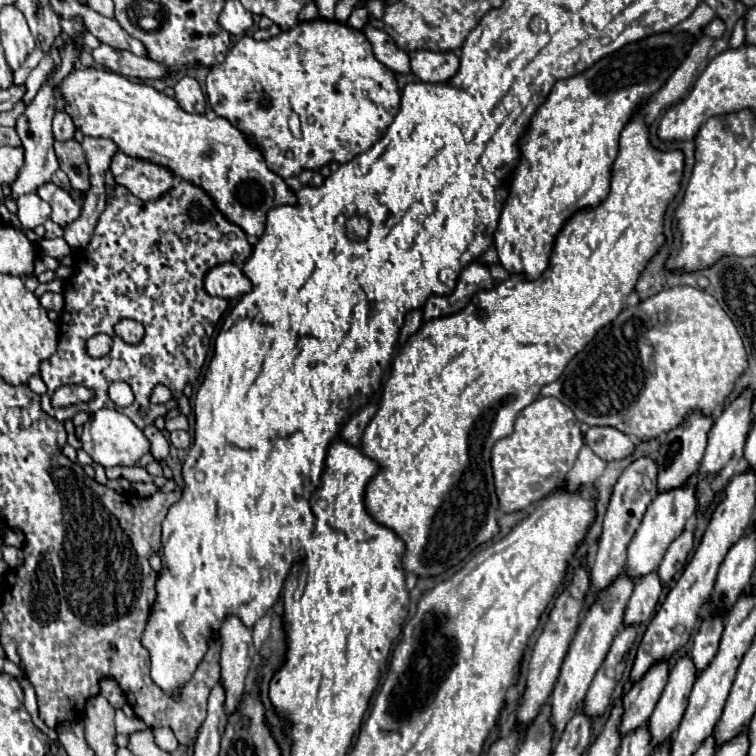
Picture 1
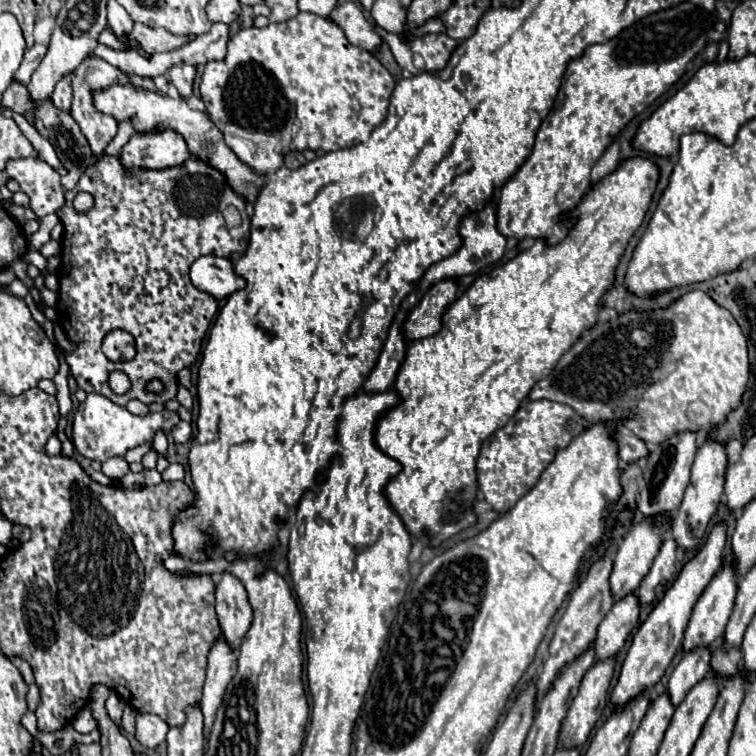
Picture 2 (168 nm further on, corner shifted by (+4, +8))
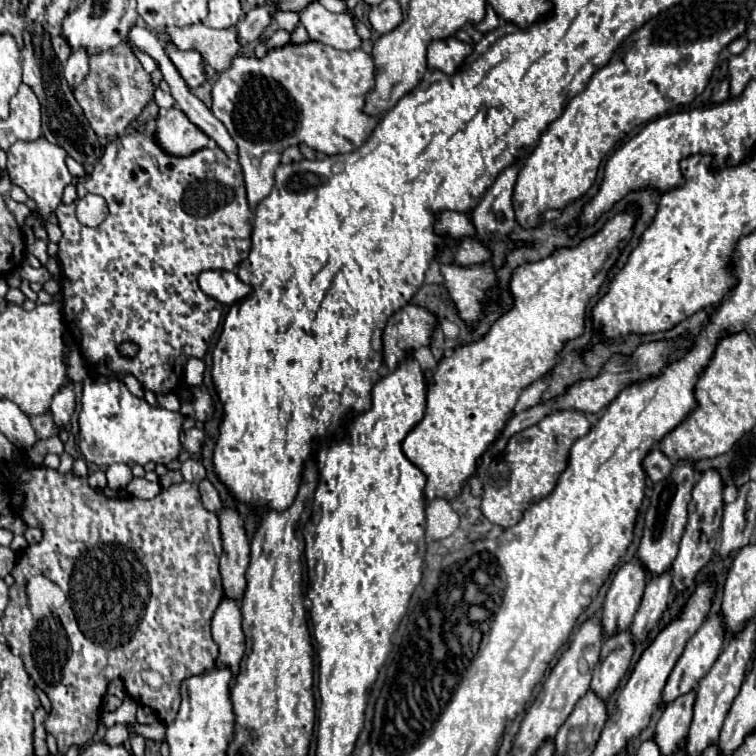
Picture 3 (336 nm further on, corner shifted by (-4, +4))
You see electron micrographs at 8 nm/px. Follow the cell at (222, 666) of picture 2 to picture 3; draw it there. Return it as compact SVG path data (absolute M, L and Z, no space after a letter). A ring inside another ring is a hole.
M223 594L213 622L211 622L211 632L213 640L219 644L219 662L221 666L229 666L233 674L239 670L239 662L245 652L245 640L243 640L243 630L241 630L241 612L239 612L239 602L231 600Z

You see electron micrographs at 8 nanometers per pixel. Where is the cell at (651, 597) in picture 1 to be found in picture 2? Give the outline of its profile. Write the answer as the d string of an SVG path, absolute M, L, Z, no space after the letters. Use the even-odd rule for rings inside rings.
M631 592L631 596L623 596L623 600L617 600L613 604L613 608L603 618L597 630L595 638L597 658L615 656L623 648L627 636L639 624L639 610L641 604L637 592Z

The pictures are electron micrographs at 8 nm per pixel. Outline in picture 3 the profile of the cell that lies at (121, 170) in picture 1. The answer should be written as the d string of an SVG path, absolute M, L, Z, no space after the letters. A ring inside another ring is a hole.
M169 108L167 114L157 120L157 140L165 152L173 156L189 156L209 144L209 136L199 132L179 108Z

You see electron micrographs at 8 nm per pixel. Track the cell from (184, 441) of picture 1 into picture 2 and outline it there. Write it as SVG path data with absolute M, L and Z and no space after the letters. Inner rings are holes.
M179 422L175 424L175 428L171 430L171 436L175 442L187 442L191 438L191 424L189 422Z

